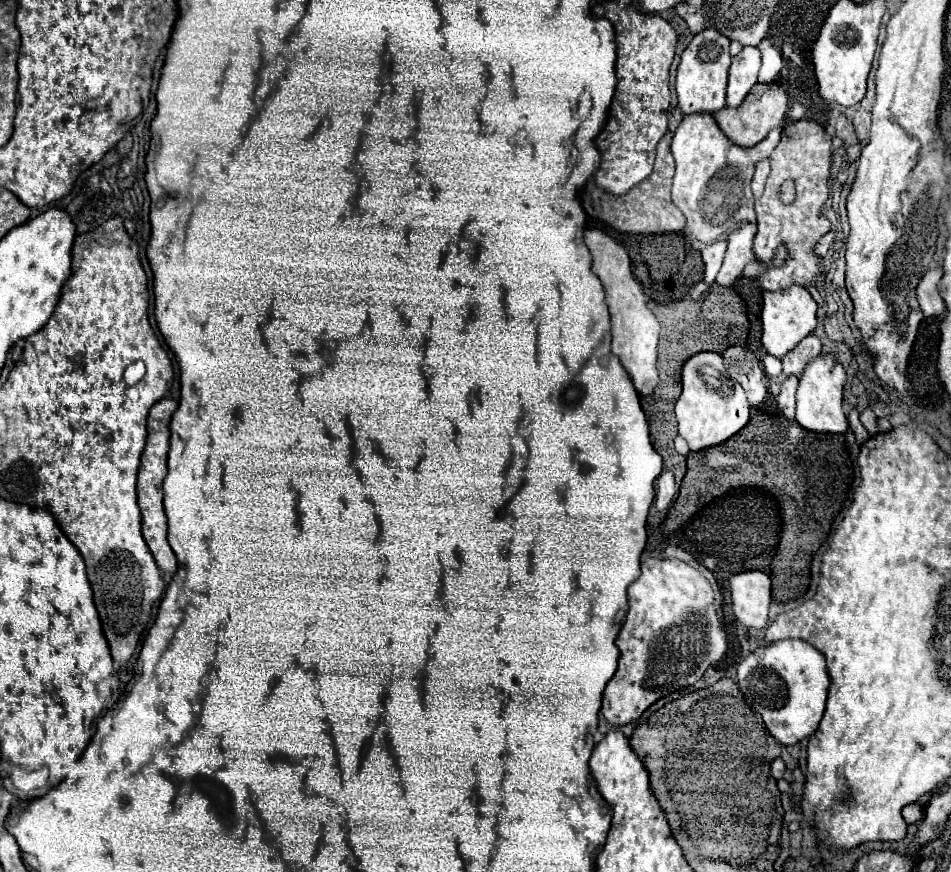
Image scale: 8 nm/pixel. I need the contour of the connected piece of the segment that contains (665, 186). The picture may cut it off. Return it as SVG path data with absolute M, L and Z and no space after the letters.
M666 134L658 142L654 172L642 184L632 188L632 192L624 196L612 196L608 192L602 192L590 178L580 196L580 202L586 214L606 222L610 228L618 232L628 232L628 234L664 234L664 232L682 230L686 222L684 214L674 206L670 198L670 186L672 186L672 176L674 176L674 158L670 154L670 140L672 140L672 134Z

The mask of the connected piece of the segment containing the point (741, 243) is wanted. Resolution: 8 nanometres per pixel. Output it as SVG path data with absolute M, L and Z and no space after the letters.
M756 222L740 226L738 230L728 234L728 250L724 264L718 272L716 284L734 286L734 282L744 276L744 268L750 262L758 262L754 254L754 236L756 236Z

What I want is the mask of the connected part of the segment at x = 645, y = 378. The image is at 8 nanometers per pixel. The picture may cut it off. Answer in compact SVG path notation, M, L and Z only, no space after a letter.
M590 228L584 232L584 242L592 254L592 272L600 278L606 294L606 304L612 316L612 352L620 358L622 366L632 376L632 382L640 394L650 394L658 382L658 344L660 322L647 306L646 296L638 286L630 270L630 258L624 246L614 242L608 234Z

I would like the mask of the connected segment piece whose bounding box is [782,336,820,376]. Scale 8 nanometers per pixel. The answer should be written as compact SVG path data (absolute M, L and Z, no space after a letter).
M806 336L794 350L790 350L784 358L782 358L782 372L786 376L790 374L800 374L804 370L804 366L814 360L814 356L820 354L820 340L816 336Z

